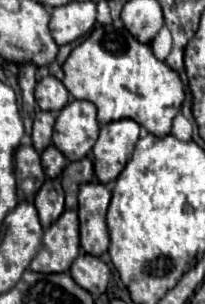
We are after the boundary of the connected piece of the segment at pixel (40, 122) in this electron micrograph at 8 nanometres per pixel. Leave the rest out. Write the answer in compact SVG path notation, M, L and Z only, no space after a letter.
M36 112L34 116L34 128L32 128L32 144L38 152L42 152L52 142L52 130L54 130L54 116L50 112Z

